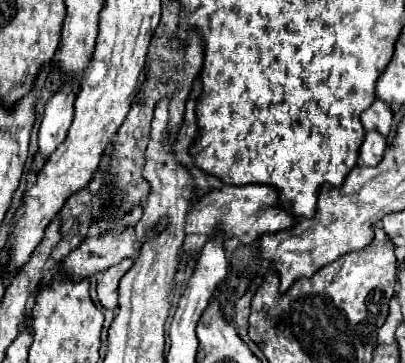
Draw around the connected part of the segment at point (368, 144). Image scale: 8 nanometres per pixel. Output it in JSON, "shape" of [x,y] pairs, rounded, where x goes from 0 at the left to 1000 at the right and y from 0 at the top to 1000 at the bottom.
{"shape":[[[904,364],[904,380],[889,402],[889,452],[894,457],[928,457],[953,413],[953,380],[928,364]]]}

